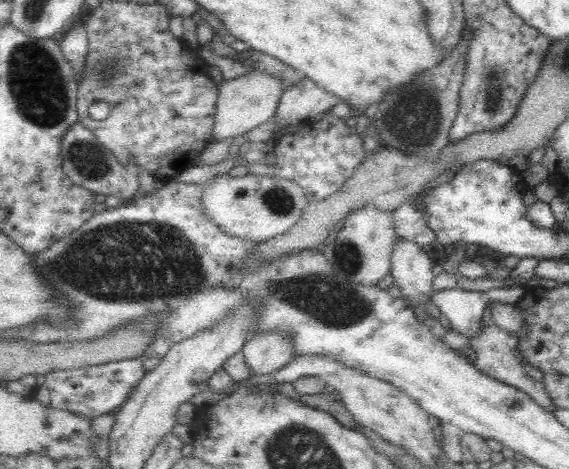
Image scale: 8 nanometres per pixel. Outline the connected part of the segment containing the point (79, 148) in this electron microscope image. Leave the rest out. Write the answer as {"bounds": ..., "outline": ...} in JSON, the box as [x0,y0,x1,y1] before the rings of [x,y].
{"bounds":[61,121,139,201],"outline":[[[80,121],[75,122],[61,138],[61,156],[63,157],[63,171],[73,184],[82,186],[96,195],[113,195],[126,201],[138,196],[139,177],[137,172],[123,163],[97,141],[97,137]]]}

